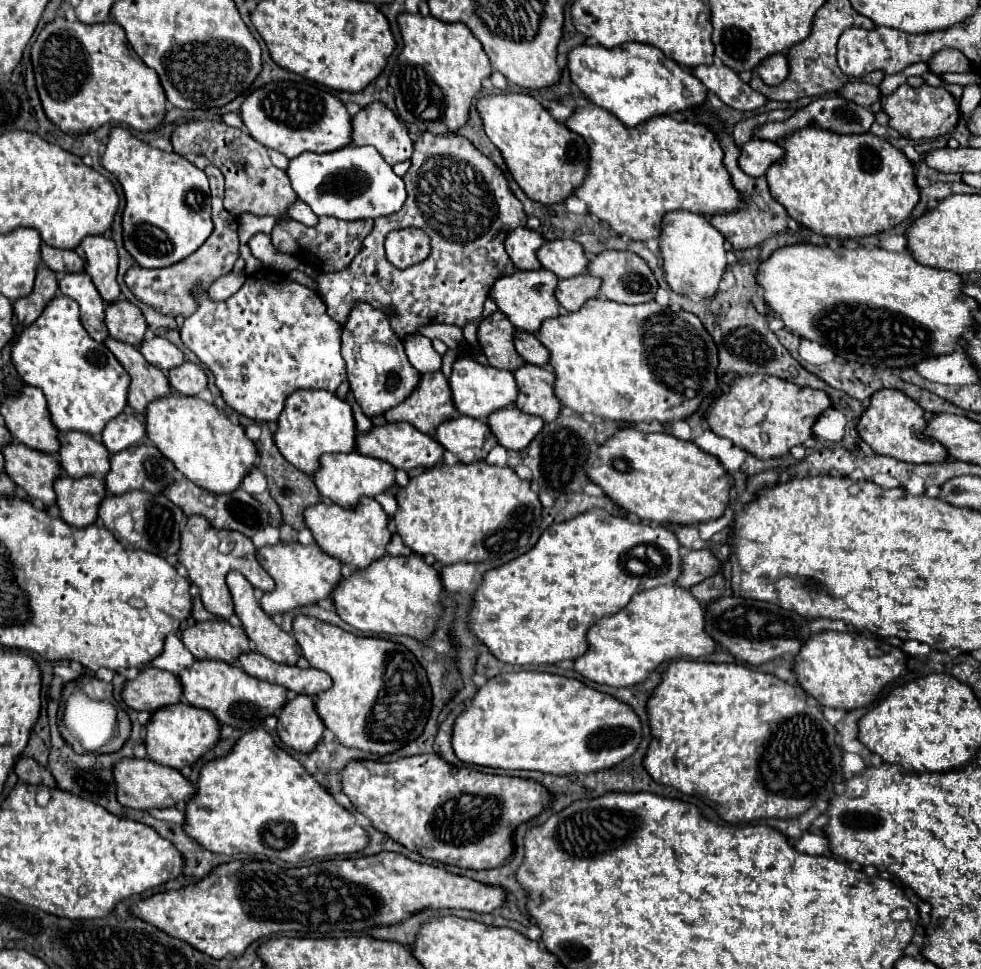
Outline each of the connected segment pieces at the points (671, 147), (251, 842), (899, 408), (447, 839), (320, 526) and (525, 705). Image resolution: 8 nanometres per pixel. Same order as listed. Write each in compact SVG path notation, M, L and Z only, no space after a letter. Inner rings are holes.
M592 104L576 108L564 124L584 138L590 152L588 174L584 182L574 190L574 196L586 202L588 212L606 222L616 234L646 242L648 238L658 238L660 218L668 210L716 214L736 210L736 206L744 206L740 196L736 196L736 190L732 190L732 180L724 170L724 152L720 150L720 142L716 142L716 136L704 124L660 116L650 118L648 122L642 122L640 126L628 130L628 126L624 126L614 114L608 114L608 110Z
M266 730L244 732L226 756L206 762L200 768L196 794L184 808L184 832L202 848L238 856L256 854L264 858L278 858L284 862L308 862L324 856L348 856L368 846L368 834L362 828L352 828L354 816L342 808L288 752L278 748Z
M878 390L870 396L870 404L860 416L856 430L860 438L882 456L892 456L896 460L912 462L912 464L924 464L924 462L944 462L946 450L940 446L940 442L932 438L924 438L920 432L924 430L924 410L916 406L906 394L900 394L900 390Z
M436 752L406 756L392 762L354 760L342 768L340 776L342 792L360 814L370 818L376 830L424 858L472 870L486 870L504 864L512 856L512 830L520 822L538 816L550 804L550 794L534 780L486 774L474 768L456 768L444 762Z
M360 498L354 508L342 508L336 504L312 504L304 510L304 522L312 530L316 544L326 552L338 558L344 564L354 564L356 568L366 568L374 560L386 554L386 544L390 542L388 516L382 506L372 498Z
M522 670L498 674L478 688L470 706L460 712L452 726L452 750L456 758L466 764L500 770L536 770L566 776L612 768L614 764L632 756L640 744L640 732L642 728L638 716L624 702L584 686L576 678Z

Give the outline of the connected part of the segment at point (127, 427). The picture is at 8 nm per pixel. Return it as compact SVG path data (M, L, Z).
M118 414L102 430L102 444L108 448L110 454L140 444L142 440L144 440L144 424L130 414Z

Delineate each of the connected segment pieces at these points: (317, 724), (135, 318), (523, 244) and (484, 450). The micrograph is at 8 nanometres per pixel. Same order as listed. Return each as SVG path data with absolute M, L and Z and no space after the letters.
M298 694L298 696L290 698L282 706L282 710L276 718L278 718L276 732L278 732L280 740L292 750L312 752L314 746L322 738L324 724L320 722L320 718L314 710L312 696Z
M128 300L110 302L104 310L104 324L112 338L132 346L140 346L144 332L148 330L140 308Z
M516 228L512 230L512 234L508 232L504 240L504 248L516 268L520 270L536 268L538 270L540 266L536 262L536 246L542 246L542 242L544 238L538 232L530 228Z
M454 416L436 428L434 440L462 464L484 460L486 454L496 446L492 434L488 434L488 424L468 416Z

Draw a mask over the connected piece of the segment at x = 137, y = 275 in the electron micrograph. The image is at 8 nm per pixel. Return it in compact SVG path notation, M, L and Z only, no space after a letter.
M208 166L204 172L210 180L212 222L214 222L214 232L208 236L204 246L200 246L200 250L196 250L196 254L190 254L188 258L184 258L184 262L176 262L176 264L160 268L160 270L158 268L148 270L148 268L142 268L142 266L132 266L124 274L124 282L130 288L130 292L136 296L136 300L140 300L142 304L152 306L154 310L160 310L162 314L170 314L170 316L182 314L184 318L190 316L196 310L196 300L192 298L190 288L194 284L202 284L204 288L210 288L210 284L218 276L224 276L224 274L232 272L232 266L240 256L240 252L238 252L238 246L240 246L240 242L238 242L238 222L222 206L224 176L216 166Z

